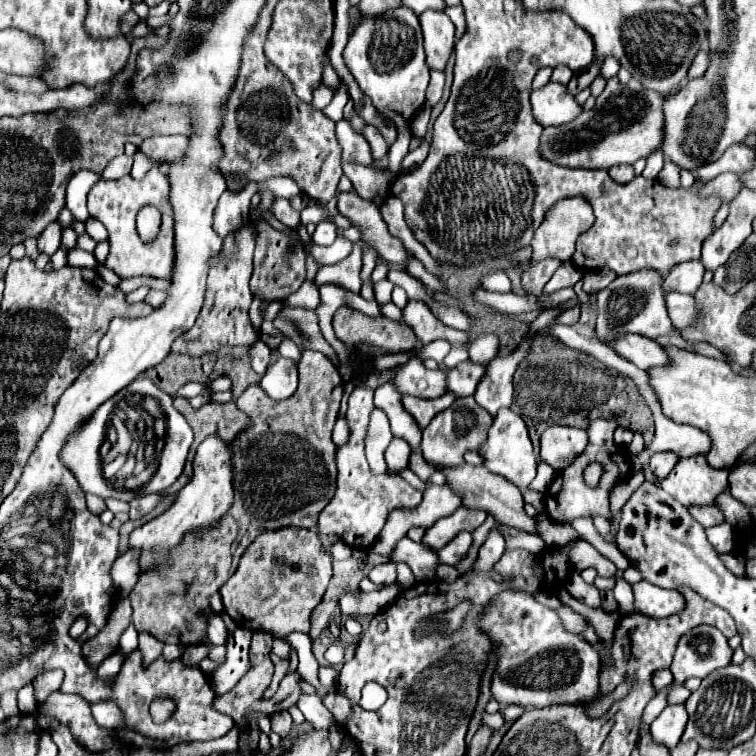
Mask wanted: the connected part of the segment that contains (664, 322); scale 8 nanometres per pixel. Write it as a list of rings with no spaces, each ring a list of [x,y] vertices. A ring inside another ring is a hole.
[[[638,270],[636,274],[618,276],[604,290],[600,290],[596,294],[596,304],[598,304],[596,332],[598,332],[598,338],[600,340],[614,340],[622,332],[634,332],[634,334],[642,334],[646,338],[670,336],[674,332],[674,324],[668,316],[662,282],[664,282],[664,278],[660,278],[660,274],[656,274],[656,270]]]

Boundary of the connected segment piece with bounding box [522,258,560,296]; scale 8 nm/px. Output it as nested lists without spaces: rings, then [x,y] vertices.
[[[546,258],[538,264],[530,264],[530,268],[524,272],[524,278],[522,278],[524,288],[530,294],[542,296],[544,284],[550,280],[550,274],[554,274],[558,266],[560,266],[560,260],[556,260],[556,258]]]

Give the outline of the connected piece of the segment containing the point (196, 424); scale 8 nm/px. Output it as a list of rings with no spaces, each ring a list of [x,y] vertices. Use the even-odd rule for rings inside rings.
[[[176,398],[174,406],[180,410],[180,414],[192,426],[192,430],[194,430],[194,442],[192,442],[190,454],[188,454],[188,462],[186,462],[184,472],[180,474],[180,478],[176,480],[176,484],[172,488],[168,488],[168,490],[162,492],[164,496],[166,494],[176,494],[182,486],[186,486],[190,482],[190,478],[194,474],[192,460],[194,460],[194,454],[196,454],[196,446],[206,436],[218,434],[220,438],[232,442],[236,438],[236,434],[242,434],[244,430],[248,430],[248,426],[252,426],[252,420],[242,410],[238,410],[234,402],[226,402],[226,404],[208,402],[202,408],[194,410],[194,408],[190,408],[190,404],[188,404],[186,398]]]

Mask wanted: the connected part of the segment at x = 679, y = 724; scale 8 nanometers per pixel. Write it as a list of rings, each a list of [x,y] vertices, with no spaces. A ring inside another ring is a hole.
[[[676,704],[676,706],[666,706],[660,716],[650,724],[650,734],[658,744],[664,744],[666,748],[674,748],[686,728],[688,722],[688,712],[684,708],[684,704]]]

